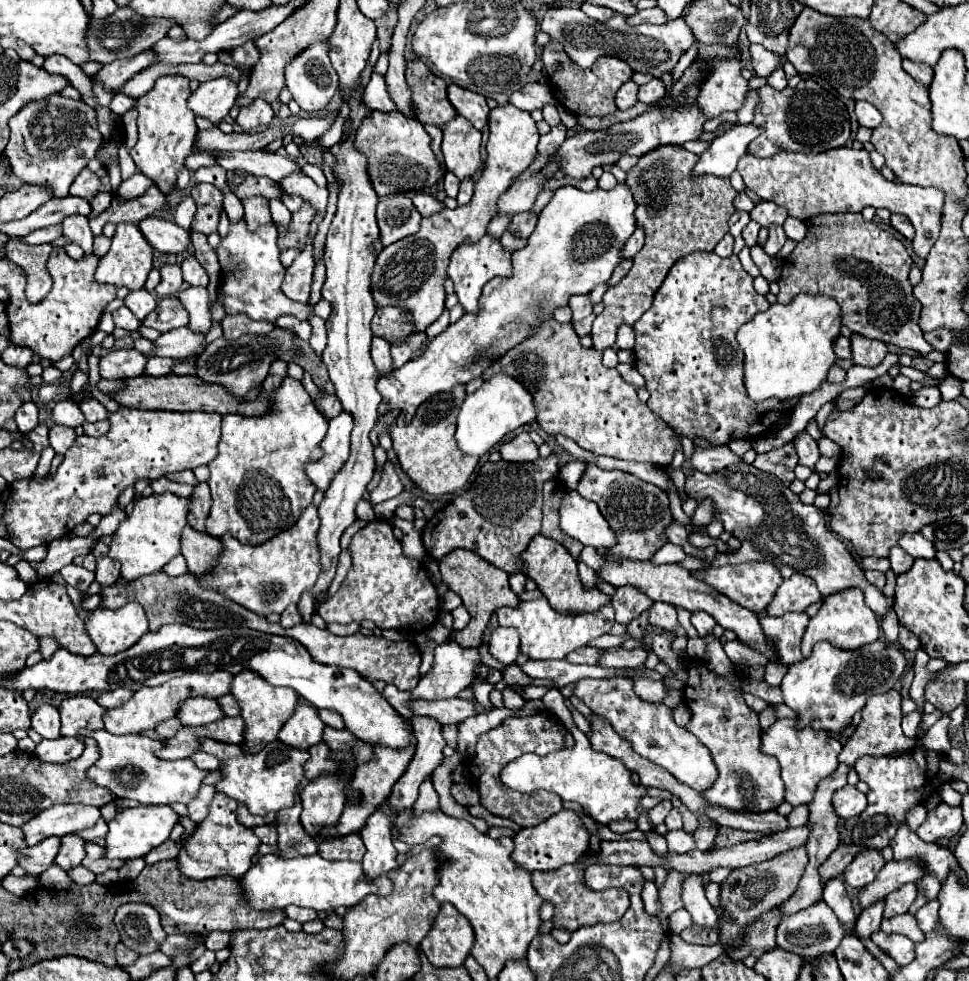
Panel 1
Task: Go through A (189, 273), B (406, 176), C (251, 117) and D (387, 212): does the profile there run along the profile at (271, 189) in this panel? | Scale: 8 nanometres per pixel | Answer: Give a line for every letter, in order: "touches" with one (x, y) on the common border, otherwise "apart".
A: apart
B: apart
C: apart
D: apart

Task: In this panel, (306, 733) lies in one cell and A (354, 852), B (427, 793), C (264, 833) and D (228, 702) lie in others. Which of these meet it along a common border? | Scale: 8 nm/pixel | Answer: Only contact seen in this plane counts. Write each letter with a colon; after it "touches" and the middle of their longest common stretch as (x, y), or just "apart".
A: apart
B: apart
C: apart
D: apart

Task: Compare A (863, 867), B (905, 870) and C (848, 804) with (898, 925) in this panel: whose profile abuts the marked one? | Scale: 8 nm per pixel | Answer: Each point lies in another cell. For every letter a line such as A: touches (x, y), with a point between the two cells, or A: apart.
A: apart
B: apart
C: apart

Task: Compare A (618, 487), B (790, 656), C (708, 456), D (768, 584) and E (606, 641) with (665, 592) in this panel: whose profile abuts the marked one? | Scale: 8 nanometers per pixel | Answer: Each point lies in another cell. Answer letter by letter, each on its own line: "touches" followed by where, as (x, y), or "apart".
A: touches (626, 559)
B: touches (771, 639)
C: apart
D: touches (724, 594)
E: apart

